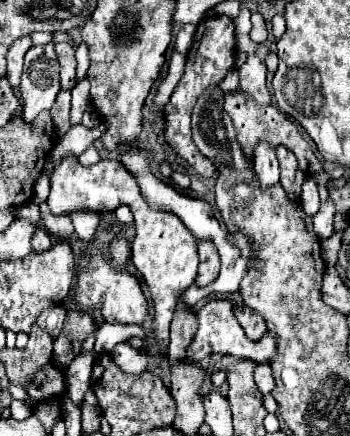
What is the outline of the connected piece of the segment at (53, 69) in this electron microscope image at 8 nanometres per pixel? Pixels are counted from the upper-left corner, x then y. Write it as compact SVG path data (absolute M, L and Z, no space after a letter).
M53 43L33 45L25 53L19 85L21 119L31 123L41 111L47 111L53 105L59 89L59 63L53 51Z

